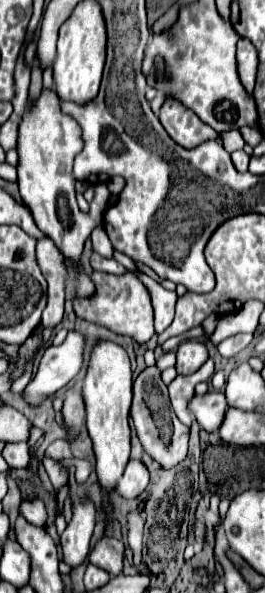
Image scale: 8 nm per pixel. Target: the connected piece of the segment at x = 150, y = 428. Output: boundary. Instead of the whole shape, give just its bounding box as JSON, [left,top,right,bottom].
[132,367,190,469]

